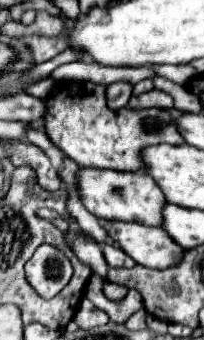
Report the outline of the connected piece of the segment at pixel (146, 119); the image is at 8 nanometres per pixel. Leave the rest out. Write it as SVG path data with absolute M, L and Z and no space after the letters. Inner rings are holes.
M92 81L62 83L56 93L44 99L46 113L42 117L48 139L66 157L80 167L98 167L114 171L144 171L142 147L170 143L182 145L184 139L178 133L174 119L182 115L176 109L130 109L122 107L112 111L106 107L106 85Z

